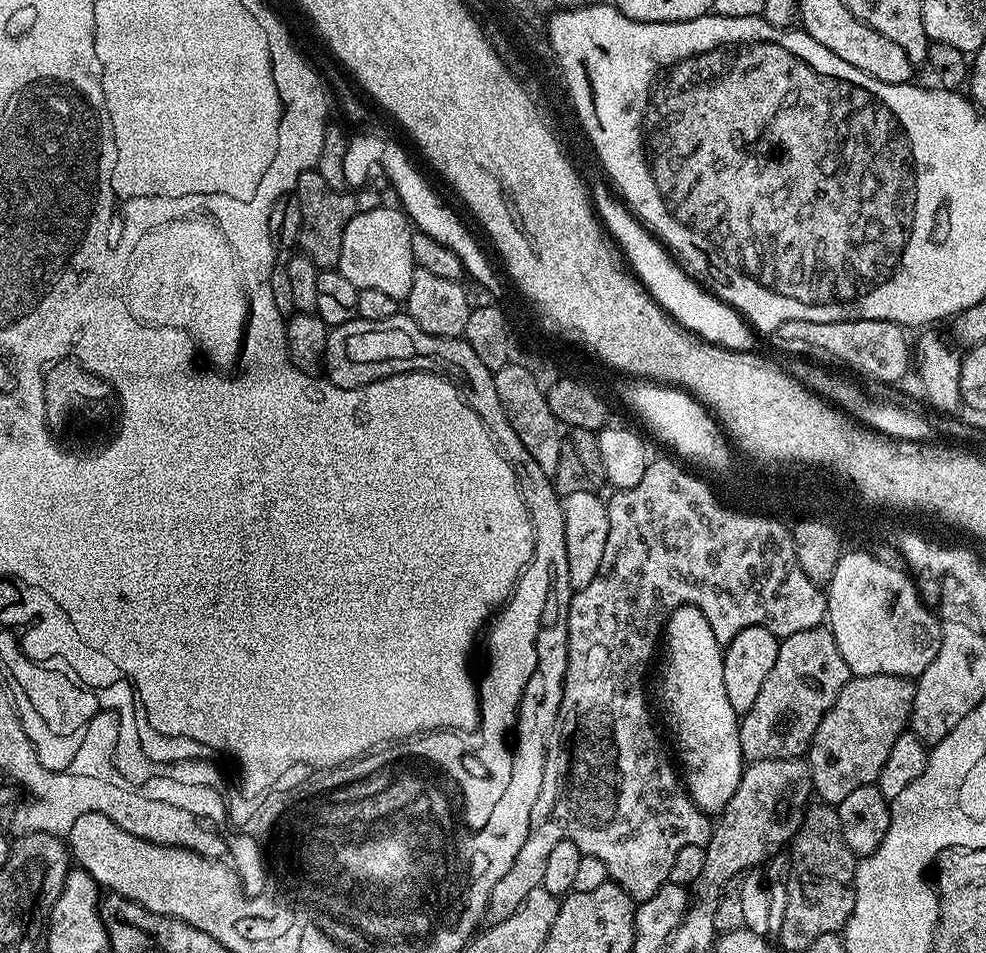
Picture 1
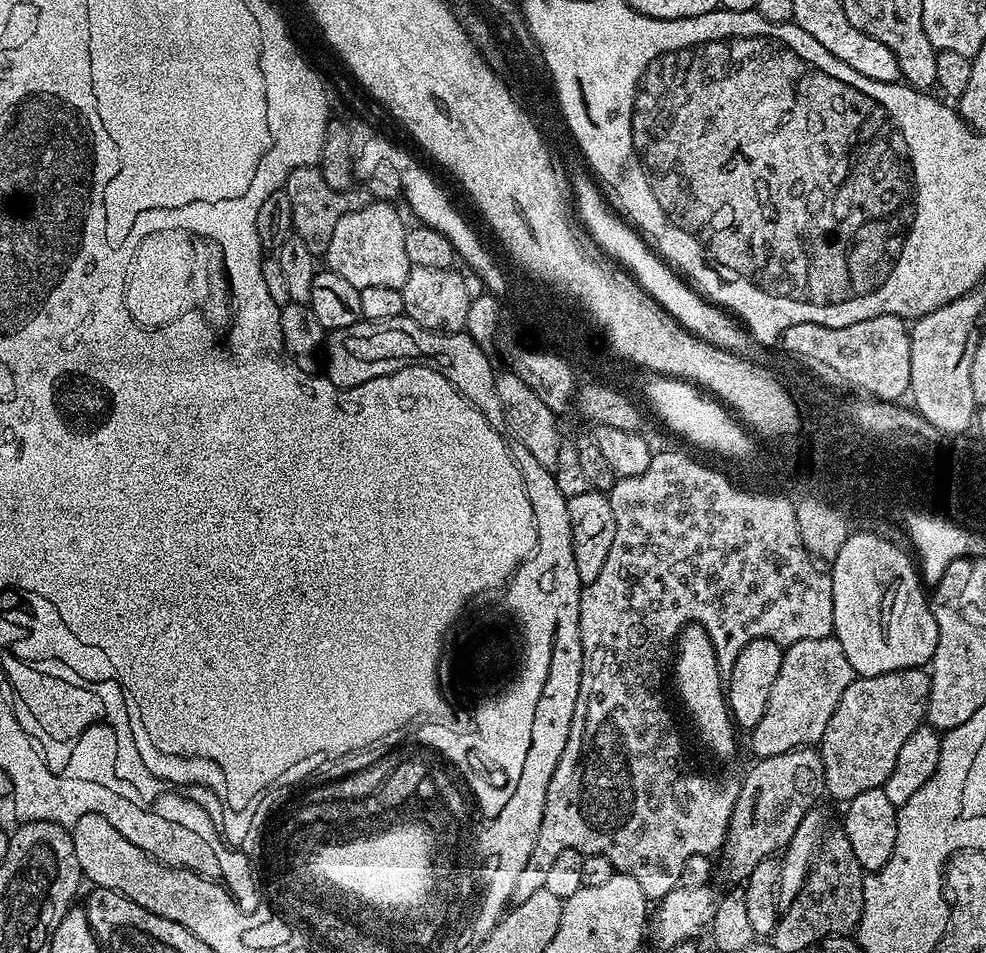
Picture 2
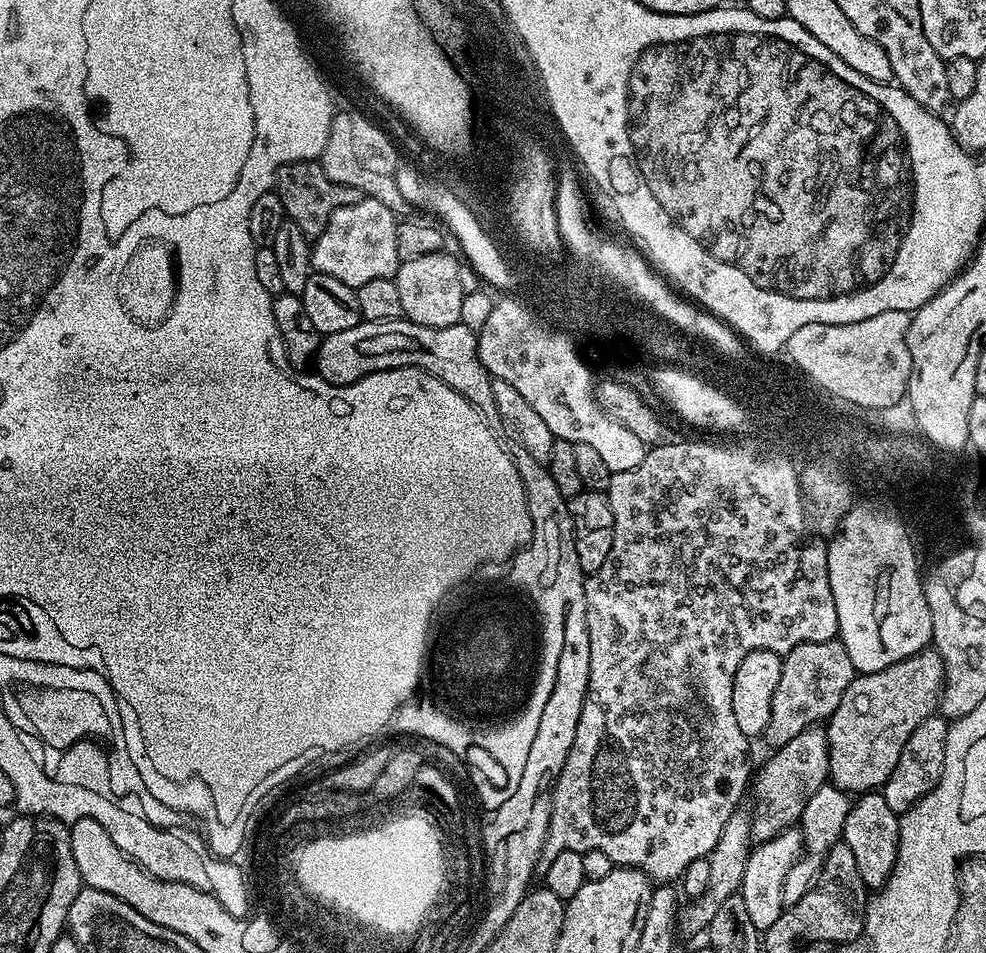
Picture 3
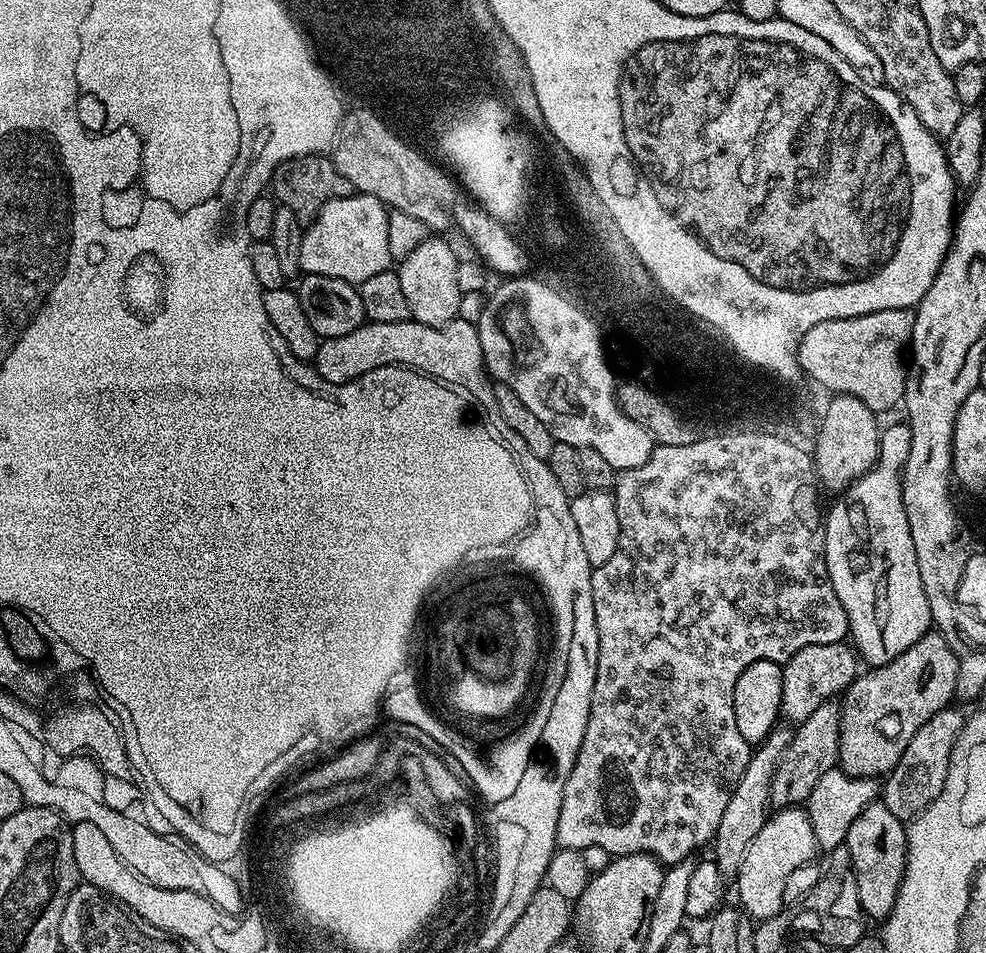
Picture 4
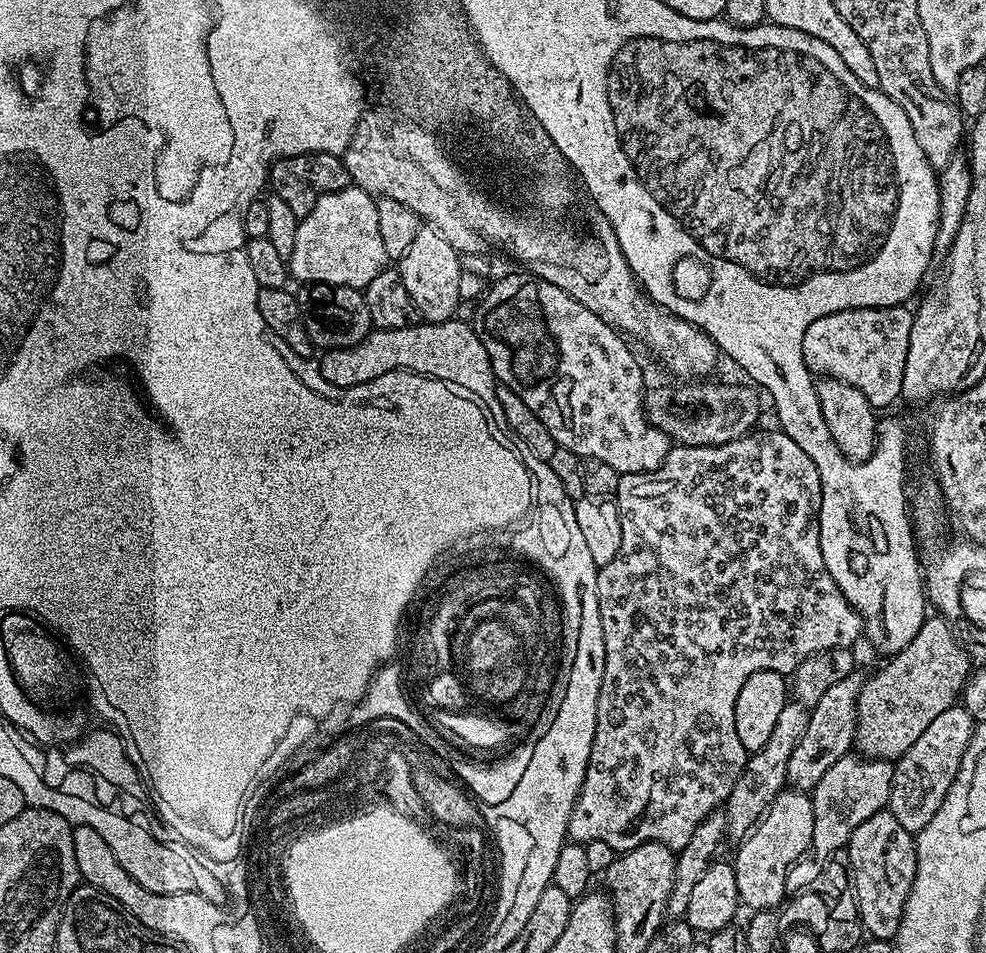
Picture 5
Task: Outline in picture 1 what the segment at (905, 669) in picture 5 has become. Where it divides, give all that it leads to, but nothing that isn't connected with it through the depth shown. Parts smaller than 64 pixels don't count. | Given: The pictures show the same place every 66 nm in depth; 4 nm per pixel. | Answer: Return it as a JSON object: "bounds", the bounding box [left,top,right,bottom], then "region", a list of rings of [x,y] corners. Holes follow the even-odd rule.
{"bounds":[806,676,915,806],"region":[[[852,676],[846,686],[842,686],[834,706],[830,706],[822,722],[818,722],[818,730],[814,730],[814,738],[808,744],[806,753],[813,793],[823,803],[838,806],[842,798],[858,790],[858,786],[875,784],[882,774],[882,766],[886,766],[890,746],[894,746],[894,742],[898,742],[898,738],[909,727],[915,690],[915,683],[907,676]]]}

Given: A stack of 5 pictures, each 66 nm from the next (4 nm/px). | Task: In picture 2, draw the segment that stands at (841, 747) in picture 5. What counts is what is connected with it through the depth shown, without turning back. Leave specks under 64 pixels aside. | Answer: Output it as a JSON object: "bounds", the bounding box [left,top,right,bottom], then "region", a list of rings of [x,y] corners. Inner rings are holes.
{"bounds":[722,747,825,886],"region":[[[815,747],[786,750],[786,754],[766,756],[755,763],[740,780],[738,798],[724,838],[722,857],[725,885],[728,886],[743,885],[758,862],[783,853],[802,818],[806,818],[811,808],[817,807],[819,800],[816,799],[825,795],[824,767]]]}

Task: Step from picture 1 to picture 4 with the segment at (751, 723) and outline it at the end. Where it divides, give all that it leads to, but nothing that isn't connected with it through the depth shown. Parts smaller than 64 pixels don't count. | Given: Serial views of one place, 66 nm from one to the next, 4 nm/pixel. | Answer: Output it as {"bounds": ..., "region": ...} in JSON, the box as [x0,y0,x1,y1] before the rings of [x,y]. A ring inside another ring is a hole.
{"bounds":[780,643,858,726],"region":[[[847,643],[802,646],[802,650],[798,650],[798,654],[794,654],[794,658],[790,658],[782,666],[784,677],[780,711],[783,719],[793,720],[788,722],[799,726],[806,718],[810,718],[810,714],[814,714],[814,710],[818,710],[818,706],[822,706],[837,694],[847,692],[858,675],[856,664],[858,665],[857,653]]]}

